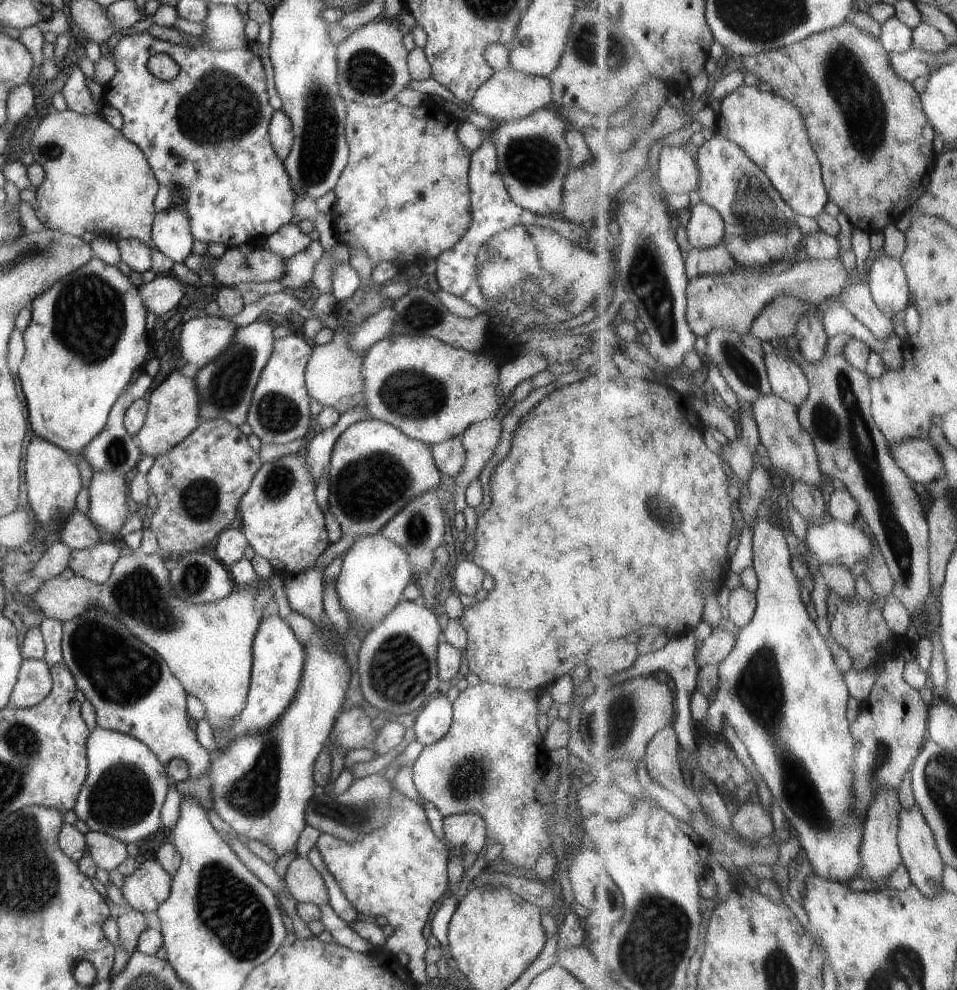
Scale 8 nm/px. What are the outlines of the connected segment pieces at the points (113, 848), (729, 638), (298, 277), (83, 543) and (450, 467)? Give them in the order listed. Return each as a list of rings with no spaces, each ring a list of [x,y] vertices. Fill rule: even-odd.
[[[88,831],[84,836],[86,849],[96,868],[109,873],[128,857],[126,845],[114,837],[96,831]]]
[[[723,627],[719,628],[699,647],[696,654],[696,662],[699,662],[701,667],[706,665],[718,666],[721,664],[735,648],[739,633],[734,634]]]
[[[312,230],[308,233],[310,244],[301,252],[297,252],[295,256],[285,258],[285,272],[279,278],[279,281],[288,292],[295,290],[301,291],[301,286],[311,281],[311,274],[313,274],[313,266],[319,260],[322,254],[322,247],[319,244],[319,232]]]
[[[73,511],[57,535],[70,550],[83,550],[101,544],[99,530],[81,512]]]
[[[459,436],[441,440],[428,446],[431,458],[438,472],[445,480],[452,480],[459,474],[465,461],[465,452]]]

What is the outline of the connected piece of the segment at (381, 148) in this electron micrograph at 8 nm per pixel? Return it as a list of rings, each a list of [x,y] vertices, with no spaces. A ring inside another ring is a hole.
[[[395,99],[386,101],[377,107],[369,107],[355,102],[347,104],[343,132],[348,147],[348,160],[332,189],[335,193],[335,202],[329,213],[332,216],[332,231],[335,232],[337,243],[344,244],[349,250],[361,248],[366,253],[372,267],[381,262],[390,262],[399,268],[407,263],[419,265],[428,259],[436,260],[441,252],[445,252],[452,245],[457,244],[471,222],[468,167],[470,166],[470,157],[473,155],[469,154],[457,140],[455,132],[457,132],[460,123],[461,119],[452,115],[447,111],[446,106],[437,100],[432,100],[429,103],[421,102],[417,107],[402,106]]]

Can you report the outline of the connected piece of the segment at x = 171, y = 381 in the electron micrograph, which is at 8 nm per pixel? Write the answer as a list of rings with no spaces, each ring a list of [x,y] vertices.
[[[178,370],[171,372],[149,396],[143,426],[134,435],[141,456],[153,458],[165,454],[177,442],[188,436],[197,426],[197,392],[193,378],[187,378]]]

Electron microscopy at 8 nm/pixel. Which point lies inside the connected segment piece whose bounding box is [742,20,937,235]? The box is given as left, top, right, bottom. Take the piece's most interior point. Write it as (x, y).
(836, 77)

